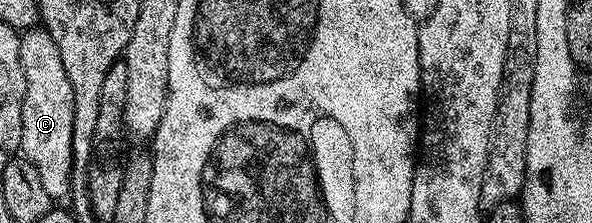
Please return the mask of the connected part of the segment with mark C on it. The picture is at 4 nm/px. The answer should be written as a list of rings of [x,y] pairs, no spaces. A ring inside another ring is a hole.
[[[30,29],[21,35],[19,61],[23,65],[25,99],[23,101],[23,129],[20,154],[38,170],[53,201],[64,200],[70,194],[73,172],[71,133],[75,121],[75,97],[71,93],[71,81],[67,81],[67,69],[63,69],[63,57],[43,29]]]

